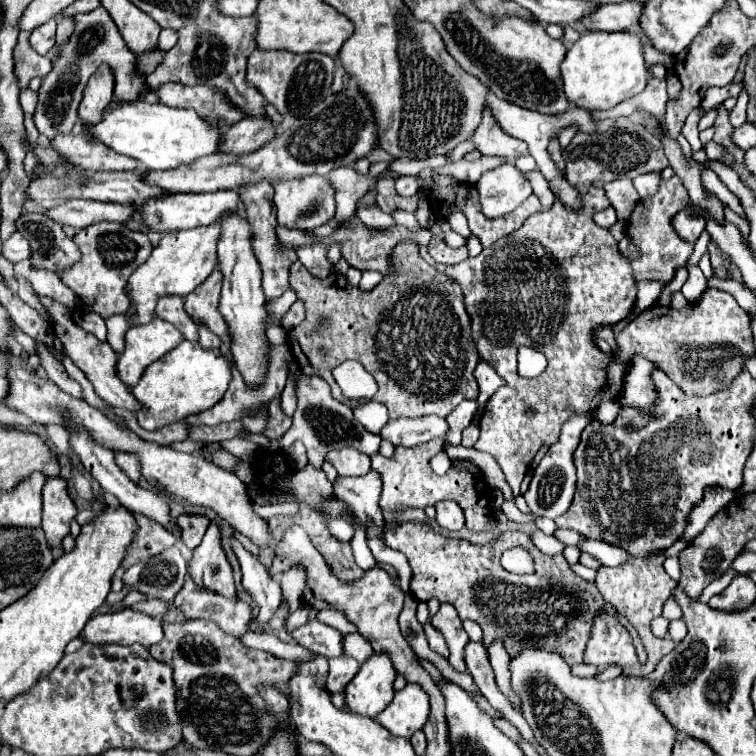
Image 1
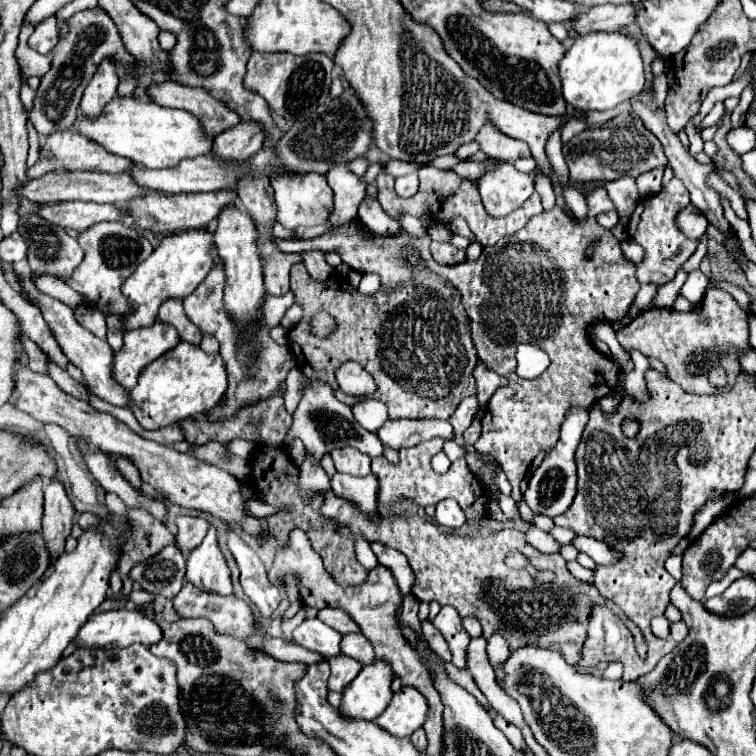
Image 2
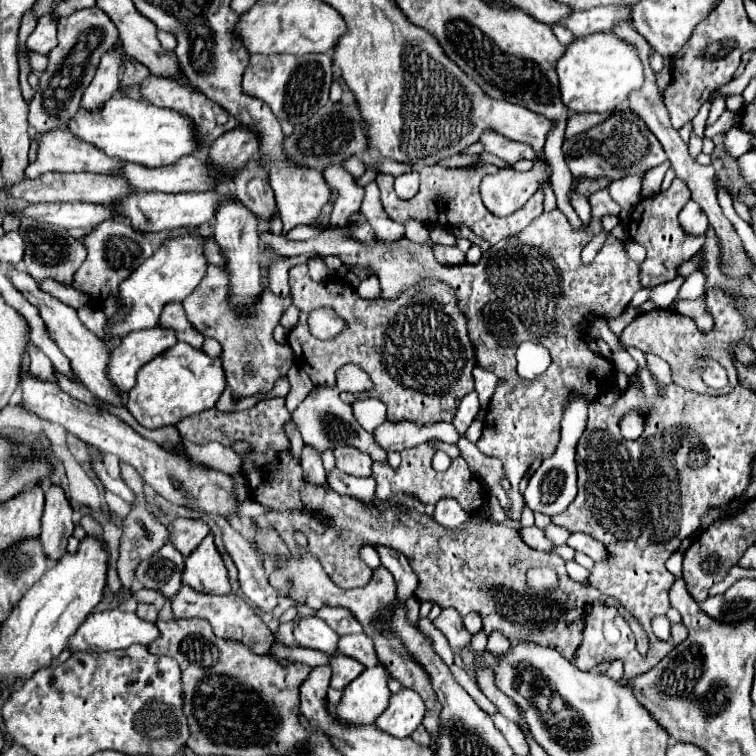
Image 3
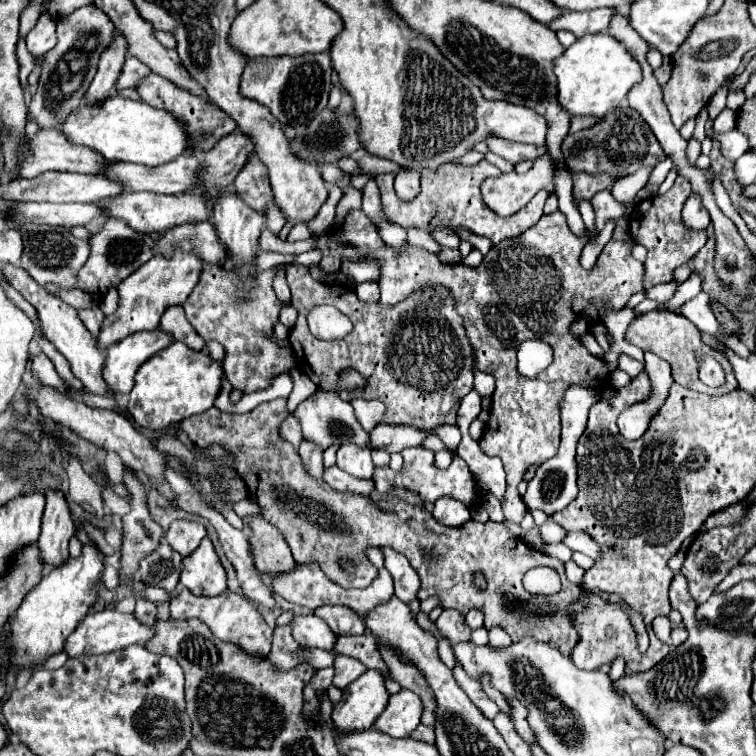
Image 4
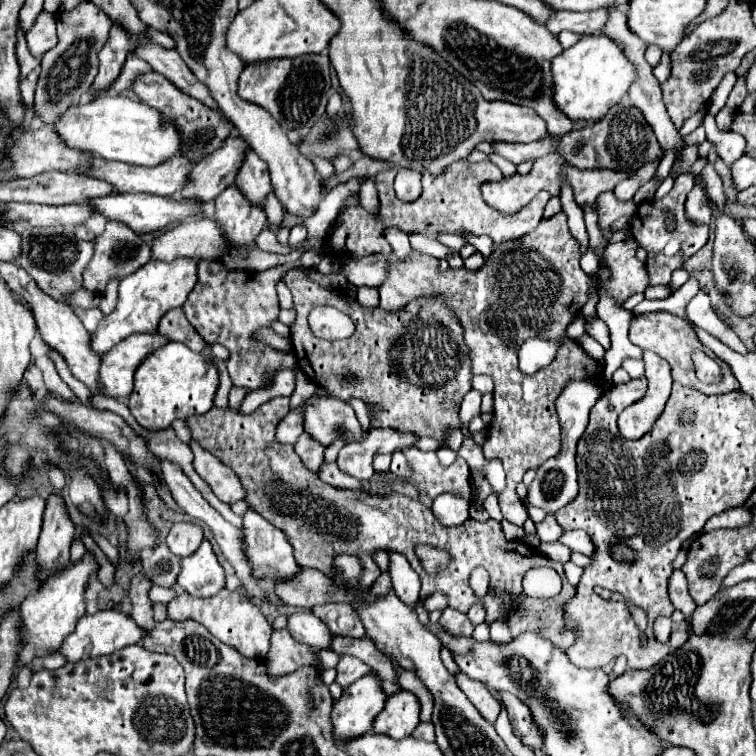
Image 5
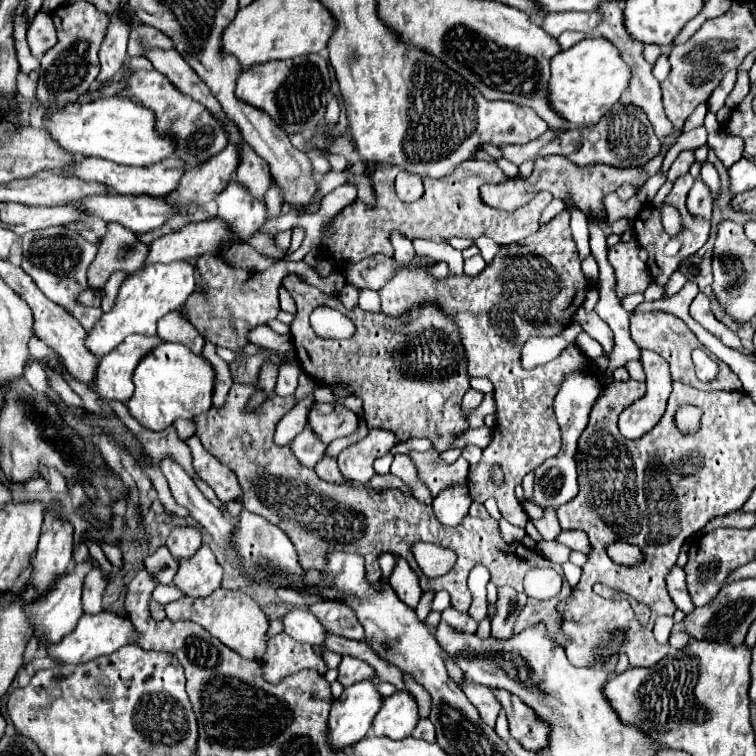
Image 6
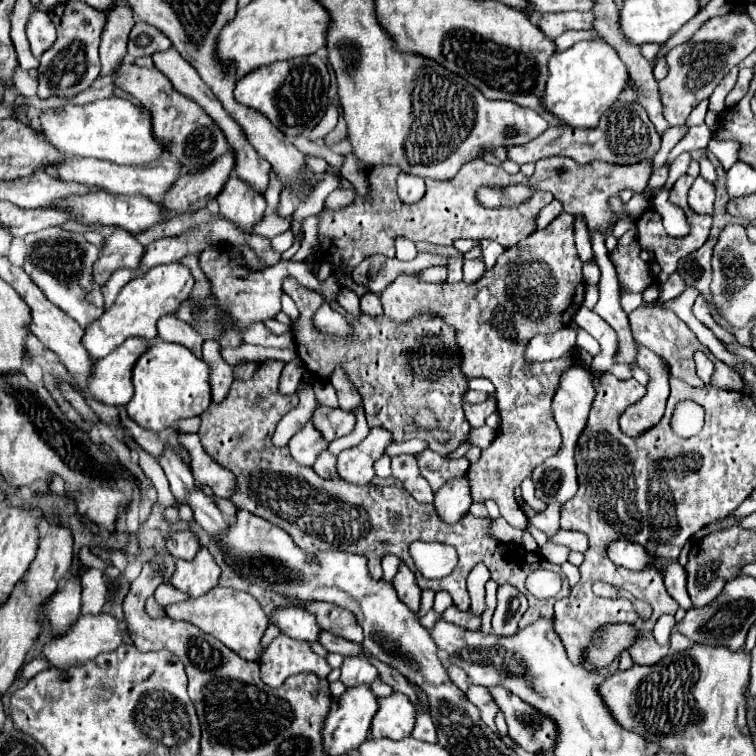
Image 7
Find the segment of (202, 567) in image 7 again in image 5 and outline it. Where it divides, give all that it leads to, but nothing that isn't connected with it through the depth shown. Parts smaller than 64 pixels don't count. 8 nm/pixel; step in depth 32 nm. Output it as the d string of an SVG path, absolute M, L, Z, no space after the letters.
M204 540L192 556L182 558L182 568L176 584L190 596L202 598L212 596L224 588L224 568L218 564L210 542Z

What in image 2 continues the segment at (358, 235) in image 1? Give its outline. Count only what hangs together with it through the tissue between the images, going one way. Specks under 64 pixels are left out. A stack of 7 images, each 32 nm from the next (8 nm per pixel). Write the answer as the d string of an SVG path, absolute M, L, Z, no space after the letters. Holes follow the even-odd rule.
M599 187L594 192L590 192L586 195L586 202L589 207L586 220L578 220L576 224L572 224L572 220L568 220L568 216L562 212L562 208L554 206L550 212L542 212L542 214L534 216L526 224L526 228L522 228L514 236L502 238L498 244L486 248L478 260L474 260L474 262L466 260L456 266L442 266L432 258L428 236L416 240L416 238L408 236L406 232L400 232L398 236L392 236L392 238L382 238L376 234L372 238L364 238L364 236L360 236L360 222L356 218L350 224L344 224L338 228L330 226L326 234L322 234L314 240L298 242L298 240L282 240L282 238L272 236L272 242L276 244L276 248L280 252L290 252L290 254L302 254L308 250L338 252L342 262L346 262L350 268L376 272L388 292L398 290L404 282L410 282L414 278L412 264L406 260L406 254L404 254L406 248L412 248L418 252L420 260L426 264L426 268L430 272L442 276L454 288L458 288L460 302L470 318L470 336L472 336L472 342L478 350L478 360L508 380L508 384L500 386L494 392L494 396L490 398L488 410L482 418L482 436L478 438L478 442L474 446L478 452L490 454L492 458L502 462L502 470L512 484L510 496L514 498L516 508L518 508L518 504L522 502L520 482L526 476L526 470L532 464L532 460L542 450L548 454L556 446L558 436L560 436L560 424L564 420L564 412L568 410L568 404L572 404L572 400L580 400L580 404L588 404L588 408L590 408L594 402L598 402L600 396L612 394L614 388L618 386L620 368L612 358L608 358L592 348L590 338L588 338L588 326L594 324L596 320L606 320L606 322L618 320L628 312L628 308L634 300L634 294L638 292L636 266L634 266L634 262L630 262L622 254L620 242L612 234L608 234L596 220L598 214L610 210L616 211L605 188ZM594 240L598 240L598 248L594 250L594 256L590 260L584 260L584 250ZM512 326L514 326L514 330L512 330ZM522 342L538 344L540 348L544 348L548 352L548 356L552 360L548 370L542 376L538 376L538 380L522 380L516 374L514 354L516 354L516 346ZM594 388L598 390L596 398L592 394Z

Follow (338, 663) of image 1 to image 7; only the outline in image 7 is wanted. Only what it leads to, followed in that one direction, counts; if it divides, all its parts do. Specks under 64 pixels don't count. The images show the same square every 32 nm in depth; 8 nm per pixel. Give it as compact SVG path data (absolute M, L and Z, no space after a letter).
M346 658L342 664L342 676L340 680L346 686L360 686L360 684L372 684L378 680L380 674L374 664L366 658Z

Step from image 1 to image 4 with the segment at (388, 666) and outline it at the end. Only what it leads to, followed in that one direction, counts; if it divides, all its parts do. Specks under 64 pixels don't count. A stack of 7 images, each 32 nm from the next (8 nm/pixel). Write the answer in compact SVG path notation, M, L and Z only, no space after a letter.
M368 670L364 676L344 688L340 702L332 710L332 722L340 734L360 732L376 722L386 708L390 694L384 688L380 672Z

